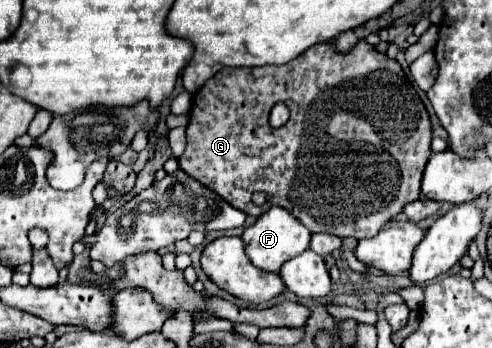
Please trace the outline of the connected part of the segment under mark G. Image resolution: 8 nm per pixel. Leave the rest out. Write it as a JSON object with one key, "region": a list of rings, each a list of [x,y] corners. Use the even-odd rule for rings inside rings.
{"region":[[[360,40],[354,46],[354,50],[348,52],[348,54],[336,52],[332,42],[324,42],[324,44],[308,48],[304,54],[300,54],[298,58],[294,58],[288,64],[282,64],[282,66],[222,68],[218,74],[214,74],[194,94],[192,118],[190,118],[188,128],[186,128],[186,136],[188,136],[188,146],[186,146],[186,152],[178,160],[180,168],[186,174],[190,174],[192,178],[196,178],[200,184],[204,184],[206,188],[214,190],[218,196],[222,196],[226,202],[230,202],[238,210],[242,210],[242,212],[246,212],[250,216],[262,216],[268,208],[282,206],[292,216],[296,216],[296,220],[300,220],[306,228],[310,228],[310,232],[326,232],[326,234],[334,234],[334,236],[342,236],[342,238],[344,236],[354,236],[358,240],[374,236],[388,220],[392,220],[394,216],[398,216],[402,212],[406,202],[414,202],[414,200],[420,198],[422,172],[424,172],[426,162],[432,156],[432,150],[430,150],[432,124],[430,124],[428,112],[426,112],[420,96],[416,94],[414,86],[406,78],[406,74],[400,68],[400,64],[396,60],[390,60],[386,54],[378,52],[374,46],[370,46],[364,40]],[[276,102],[284,102],[288,106],[288,110],[290,110],[290,120],[284,126],[280,126],[280,128],[272,128],[268,124],[268,114],[270,114],[270,110],[272,110],[272,106]],[[258,190],[268,194],[268,200],[266,200],[264,206],[254,206],[252,204],[252,194],[258,192]]]}

